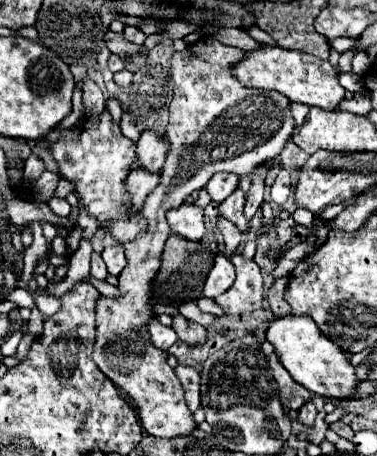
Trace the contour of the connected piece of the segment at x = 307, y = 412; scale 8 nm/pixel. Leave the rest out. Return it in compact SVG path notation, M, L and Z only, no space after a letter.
M309 401L309 403L305 403L305 405L299 409L299 417L297 417L297 419L299 419L305 427L313 427L315 417L317 417L317 409L315 409L313 401Z

